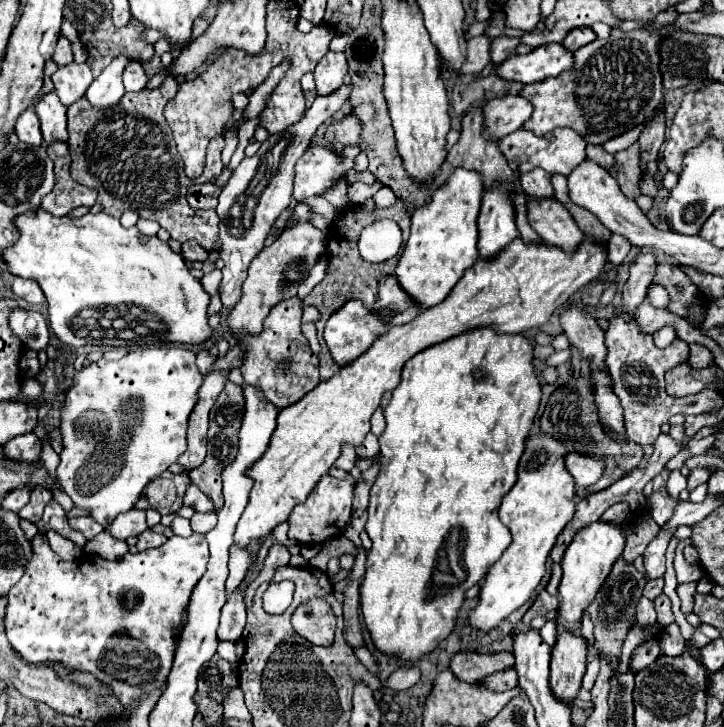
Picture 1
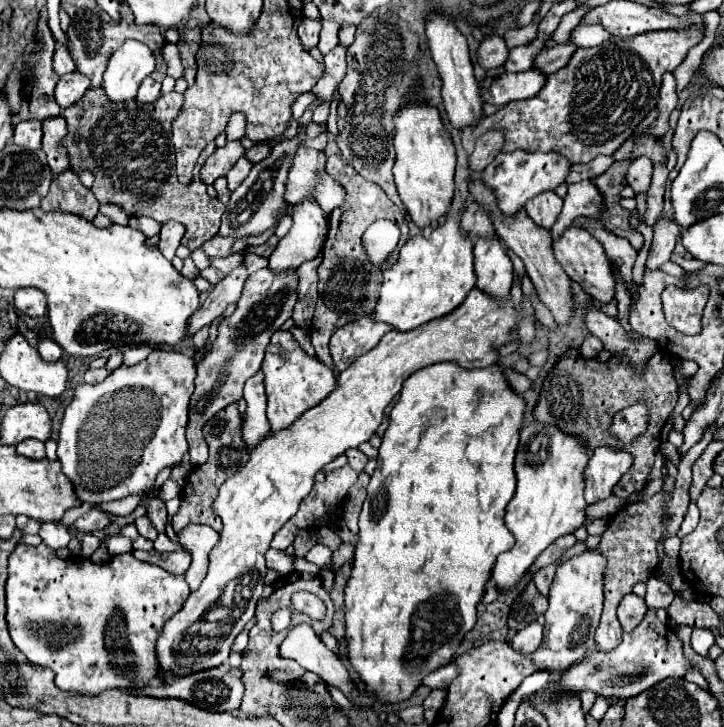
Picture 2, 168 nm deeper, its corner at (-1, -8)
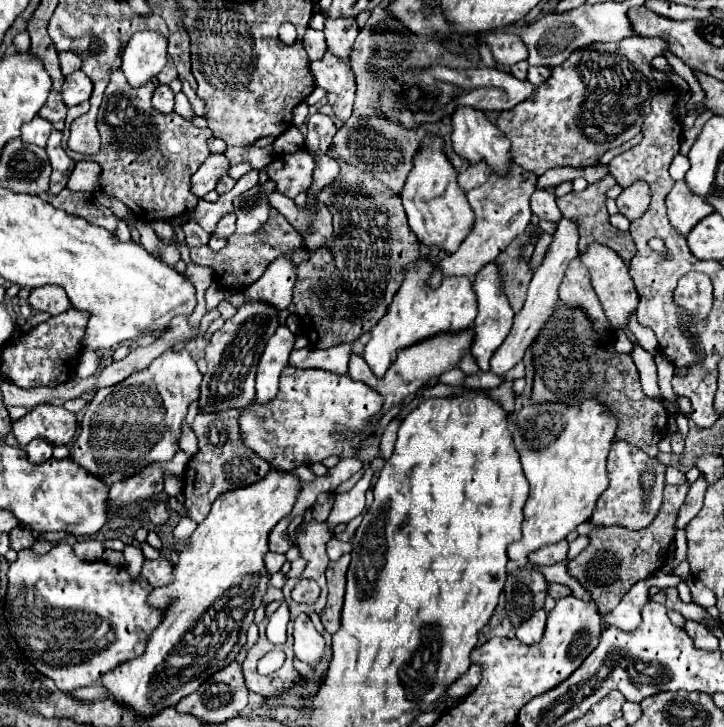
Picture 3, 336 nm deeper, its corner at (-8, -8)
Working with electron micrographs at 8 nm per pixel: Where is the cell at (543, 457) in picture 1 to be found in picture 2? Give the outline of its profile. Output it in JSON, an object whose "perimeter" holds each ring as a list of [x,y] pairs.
{"perimeter":[[[533,422],[521,430],[515,458],[517,490],[505,510],[505,524],[517,542],[509,552],[499,554],[495,562],[491,580],[499,594],[511,592],[549,544],[563,534],[575,532],[585,522],[587,502],[583,498],[583,468],[587,466],[587,460],[589,452],[581,440],[567,436],[549,424]]]}

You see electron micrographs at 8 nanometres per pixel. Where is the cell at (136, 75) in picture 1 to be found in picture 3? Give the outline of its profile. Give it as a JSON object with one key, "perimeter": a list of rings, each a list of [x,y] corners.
{"perimeter":[[[166,84],[158,86],[156,92],[154,92],[154,96],[152,96],[152,106],[158,112],[164,112],[164,114],[172,112],[172,108],[174,108],[174,92]]]}

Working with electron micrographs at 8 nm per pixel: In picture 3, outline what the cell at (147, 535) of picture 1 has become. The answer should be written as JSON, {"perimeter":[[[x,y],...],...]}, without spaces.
{"perimeter":[[[160,556],[158,560],[146,560],[144,566],[142,566],[142,576],[148,580],[148,584],[152,588],[158,588],[162,584],[168,584],[172,580],[172,570],[174,570],[174,564]]]}

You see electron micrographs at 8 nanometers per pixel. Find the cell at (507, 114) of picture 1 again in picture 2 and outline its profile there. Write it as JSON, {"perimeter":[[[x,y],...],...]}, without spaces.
{"perimeter":[[[489,130],[485,132],[479,140],[477,140],[477,146],[475,146],[475,152],[469,156],[469,168],[473,172],[481,172],[487,164],[493,162],[493,158],[503,150],[503,142],[505,142],[505,136],[501,130]]]}

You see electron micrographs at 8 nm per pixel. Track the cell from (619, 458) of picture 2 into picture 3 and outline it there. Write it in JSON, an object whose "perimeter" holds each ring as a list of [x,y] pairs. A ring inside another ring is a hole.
{"perimeter":[[[624,440],[614,442],[610,456],[608,456],[610,486],[602,494],[602,498],[598,500],[590,522],[596,524],[596,526],[622,526],[622,528],[628,528],[628,530],[644,530],[658,516],[658,510],[660,510],[660,504],[662,504],[662,490],[666,486],[664,472],[666,472],[666,466],[662,462],[658,462],[658,458],[650,458],[640,448],[636,448],[636,446],[632,446]],[[646,468],[654,468],[654,472],[656,472],[652,498],[648,502],[644,502],[642,488],[640,488],[640,474]]]}

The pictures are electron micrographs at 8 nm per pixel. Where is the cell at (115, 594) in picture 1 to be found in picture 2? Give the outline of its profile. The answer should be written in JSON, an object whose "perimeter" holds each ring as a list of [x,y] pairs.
{"perimeter":[[[19,544],[11,558],[9,558],[9,578],[7,578],[7,626],[9,626],[9,634],[15,642],[15,646],[25,654],[25,658],[31,664],[39,664],[43,668],[51,668],[55,672],[55,684],[57,688],[65,690],[65,692],[77,692],[77,694],[101,694],[109,688],[121,688],[121,690],[133,690],[133,688],[145,688],[149,686],[161,672],[159,664],[157,664],[157,652],[153,652],[155,644],[157,644],[157,636],[161,636],[161,628],[165,626],[165,620],[169,620],[169,616],[173,616],[175,612],[181,610],[181,604],[185,604],[187,596],[189,596],[189,584],[185,582],[185,574],[183,576],[171,576],[171,572],[165,572],[163,568],[149,564],[149,562],[141,562],[137,560],[133,554],[121,554],[115,556],[111,562],[107,564],[95,564],[87,558],[71,558],[71,560],[61,560],[55,550],[51,550],[49,546],[41,544],[41,546],[27,546],[27,544]]]}

